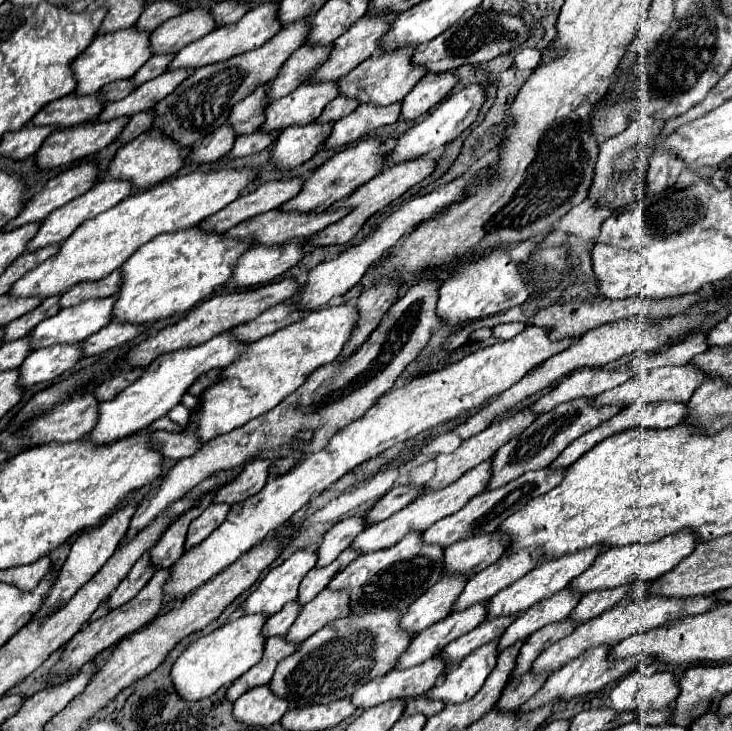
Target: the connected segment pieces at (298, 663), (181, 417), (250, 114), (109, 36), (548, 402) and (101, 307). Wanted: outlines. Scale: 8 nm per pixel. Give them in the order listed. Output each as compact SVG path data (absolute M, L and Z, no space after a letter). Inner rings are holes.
M380 611L364 617L344 617L328 623L308 637L296 653L282 659L270 681L274 695L284 697L290 707L306 707L312 703L332 703L350 697L358 687L388 673L400 653L408 647L412 635L398 627L400 613Z
M181 403L176 405L176 407L168 413L168 417L180 426L186 426L188 424L190 415L191 411Z
M264 87L256 89L252 95L248 95L248 99L240 101L236 107L232 107L230 115L228 115L228 123L230 127L234 127L236 135L244 135L244 133L254 133L260 127L262 111L266 105L262 105L264 101Z
M124 29L116 33L104 33L94 37L94 41L70 63L70 69L76 79L76 89L74 95L92 95L100 87L120 81L120 79L130 79L146 61L150 59L150 47L148 47L148 33L140 33L136 29Z
M580 369L562 379L550 393L542 395L538 401L530 405L530 411L534 415L542 415L558 407L560 403L568 403L580 397L596 397L608 389L614 389L622 385L626 379L630 379L632 371L624 369L614 369L614 371L604 371L604 369Z
M114 297L100 301L84 301L72 309L62 309L54 317L40 321L30 333L30 349L44 349L56 343L80 343L84 337L96 333L104 325L108 325L108 317L112 317L112 301Z

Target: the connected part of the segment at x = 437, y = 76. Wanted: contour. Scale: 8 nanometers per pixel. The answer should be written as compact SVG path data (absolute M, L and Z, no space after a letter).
M430 73L424 75L414 89L400 101L402 105L402 113L400 119L404 121L412 121L422 117L424 113L428 113L434 105L438 105L448 91L456 85L458 77L454 73Z

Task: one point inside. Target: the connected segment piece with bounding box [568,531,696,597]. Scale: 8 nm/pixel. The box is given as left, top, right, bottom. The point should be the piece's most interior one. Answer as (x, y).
(640, 561)

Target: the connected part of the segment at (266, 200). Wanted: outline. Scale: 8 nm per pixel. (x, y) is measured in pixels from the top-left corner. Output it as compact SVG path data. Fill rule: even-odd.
M300 177L300 179L264 183L264 185L256 187L254 191L250 191L248 195L242 195L236 201L228 203L224 209L214 213L212 217L206 217L206 221L200 221L200 225L196 225L196 227L200 227L202 231L208 231L208 233L226 233L240 221L246 221L254 215L272 211L278 205L282 205L284 201L292 199L300 191L302 181L304 179Z

